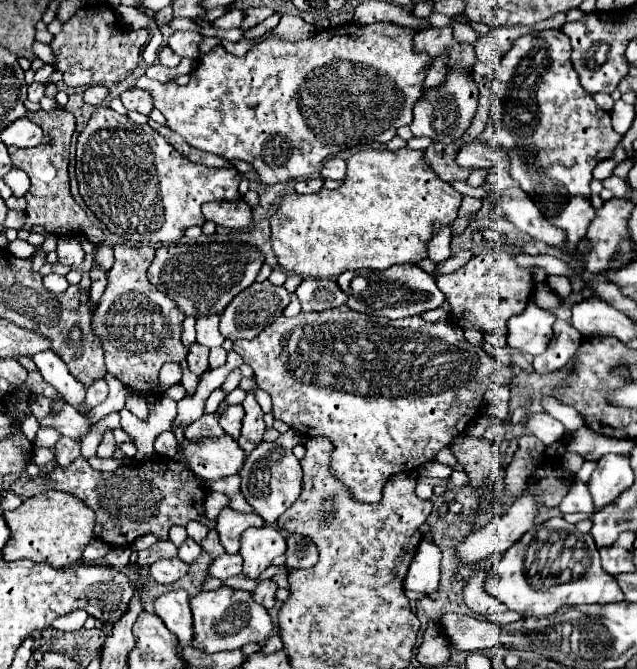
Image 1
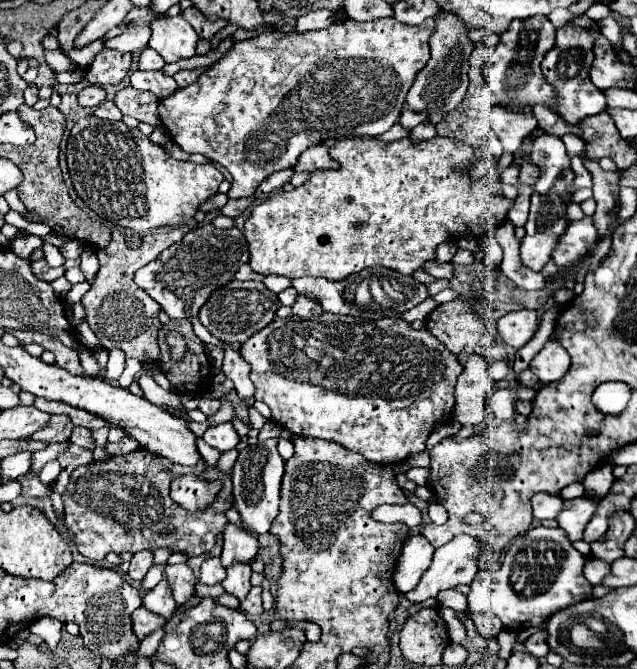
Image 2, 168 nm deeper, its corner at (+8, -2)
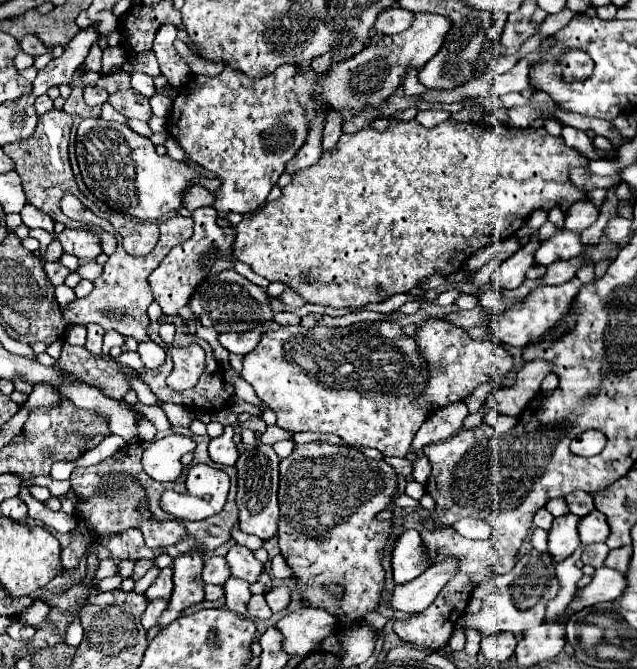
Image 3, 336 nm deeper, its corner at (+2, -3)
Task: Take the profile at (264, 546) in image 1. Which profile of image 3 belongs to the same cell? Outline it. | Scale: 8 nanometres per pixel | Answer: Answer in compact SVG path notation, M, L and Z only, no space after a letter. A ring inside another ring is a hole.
M230 577L224 585L224 599L226 599L226 607L234 613L246 615L246 605L250 601L252 593L250 593L250 585L244 579L238 577Z

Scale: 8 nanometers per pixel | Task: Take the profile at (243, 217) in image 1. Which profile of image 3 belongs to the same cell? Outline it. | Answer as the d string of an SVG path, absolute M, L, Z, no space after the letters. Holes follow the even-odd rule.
M194 185L194 187L186 189L186 191L184 191L184 199L182 199L184 207L190 209L190 211L196 211L198 207L212 207L212 205L214 205L212 201L214 201L214 197L212 197L210 191L208 191L206 187L202 187L202 185Z

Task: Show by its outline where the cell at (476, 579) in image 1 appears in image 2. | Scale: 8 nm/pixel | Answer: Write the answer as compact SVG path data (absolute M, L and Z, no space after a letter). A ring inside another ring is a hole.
M470 614L470 618L476 624L476 630L480 632L480 636L484 636L486 640L494 640L502 630L502 622L498 622L498 618L494 618L494 616Z

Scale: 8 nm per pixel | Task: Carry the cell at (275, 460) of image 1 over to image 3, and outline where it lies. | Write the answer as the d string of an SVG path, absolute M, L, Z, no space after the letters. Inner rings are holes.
M258 443L256 447L242 451L242 455L236 461L236 469L238 469L236 503L240 509L238 527L246 533L260 537L260 539L270 539L278 531L278 517L280 517L278 499L276 499L278 465L280 465L280 457L274 453L272 445L264 445L264 443Z

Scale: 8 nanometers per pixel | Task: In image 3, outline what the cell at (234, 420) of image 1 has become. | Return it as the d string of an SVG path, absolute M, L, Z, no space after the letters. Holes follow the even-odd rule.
M228 425L228 427L224 427L224 433L220 437L214 437L210 441L208 451L216 463L220 463L220 465L234 465L236 463L240 453L238 453L232 437L234 437L234 427Z

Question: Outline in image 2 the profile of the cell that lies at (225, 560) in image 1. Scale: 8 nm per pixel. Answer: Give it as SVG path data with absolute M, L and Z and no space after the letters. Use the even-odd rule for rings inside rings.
M206 558L200 568L200 584L218 584L226 578L226 570L220 564L220 558Z

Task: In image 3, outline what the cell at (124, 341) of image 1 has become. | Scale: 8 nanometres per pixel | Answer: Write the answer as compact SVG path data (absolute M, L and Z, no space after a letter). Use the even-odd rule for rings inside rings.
M66 195L60 203L62 207L62 213L68 215L70 219L76 219L76 221L82 221L86 225L98 225L100 229L112 233L118 241L118 247L116 251L108 257L106 265L104 265L104 271L102 275L94 281L94 291L88 295L88 297L82 297L82 299L76 299L68 309L64 309L64 319L68 325L74 325L74 323L98 323L104 327L104 331L118 331L122 333L124 337L132 337L136 339L138 343L144 343L144 341L150 341L150 335L148 335L148 325L150 325L150 319L146 315L146 309L148 305L152 303L152 291L148 287L148 275L160 265L160 261L170 253L170 249L174 245L180 245L184 241L188 241L188 237L192 235L192 229L194 229L194 221L192 217L180 217L180 215L174 215L170 217L168 221L160 223L160 241L158 245L146 255L146 257L132 257L128 255L124 249L122 249L122 235L118 231L114 231L114 227L96 217L90 209L86 209L80 199L76 199L74 195Z

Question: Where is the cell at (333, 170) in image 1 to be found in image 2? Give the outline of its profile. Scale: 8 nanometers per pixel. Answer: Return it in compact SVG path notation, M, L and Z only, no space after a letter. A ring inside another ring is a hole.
M314 144L302 152L302 158L298 158L298 166L294 166L296 172L314 172L314 170L328 170L334 168L336 162L328 154L326 144Z

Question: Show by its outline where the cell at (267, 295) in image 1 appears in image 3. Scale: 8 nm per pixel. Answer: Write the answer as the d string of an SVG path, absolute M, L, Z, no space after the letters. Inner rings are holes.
M224 271L220 275L212 275L210 281L202 283L200 291L196 291L196 295L192 297L190 309L202 319L204 327L248 323L248 325L252 325L252 329L262 327L266 331L274 319L274 311L272 311L266 289L250 283L246 277L238 275L236 271Z

